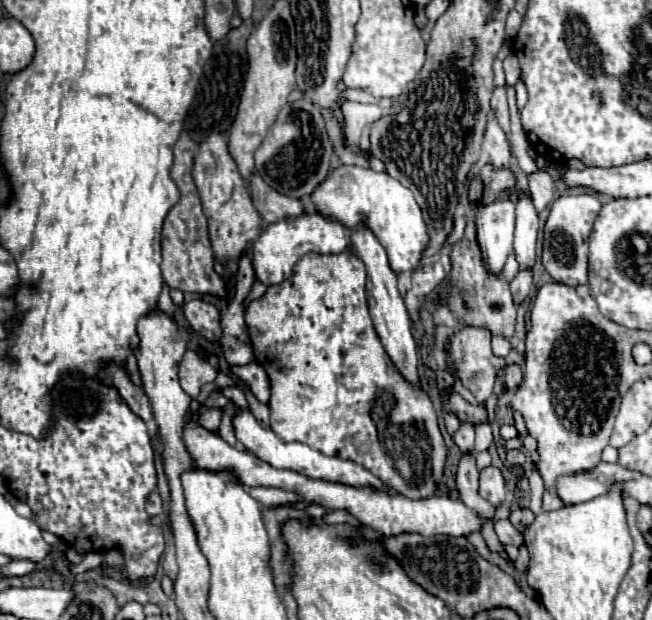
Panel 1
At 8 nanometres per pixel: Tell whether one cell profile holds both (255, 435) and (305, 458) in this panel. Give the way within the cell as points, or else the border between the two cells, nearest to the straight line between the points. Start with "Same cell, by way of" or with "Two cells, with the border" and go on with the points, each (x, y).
Same cell, by way of (278, 455)

